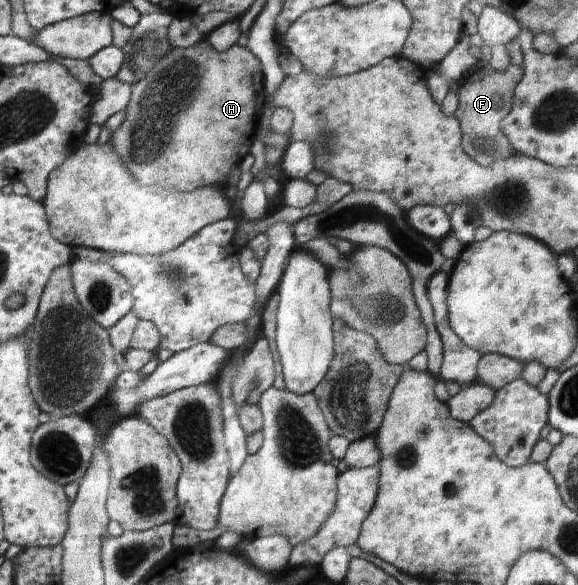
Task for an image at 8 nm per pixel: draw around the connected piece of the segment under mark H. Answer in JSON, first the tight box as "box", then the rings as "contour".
{"box":[111,40,266,193],"contour":[[[206,40],[186,49],[173,47],[156,67],[132,85],[132,101],[126,109],[128,117],[111,135],[111,140],[138,185],[162,185],[178,193],[190,193],[198,187],[218,187],[226,183],[228,171],[254,143],[266,100],[263,62],[244,42],[232,45],[222,53],[212,49]]]}

